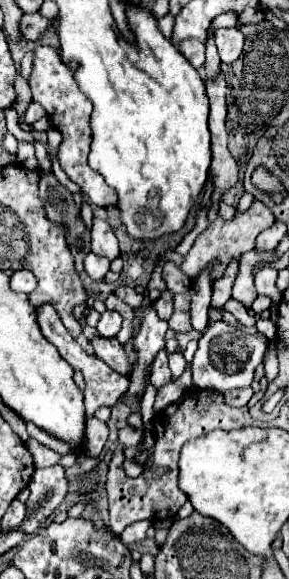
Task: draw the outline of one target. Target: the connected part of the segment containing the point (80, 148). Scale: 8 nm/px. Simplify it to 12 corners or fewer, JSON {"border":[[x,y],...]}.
{"border":[[36,47],[32,101],[62,133],[64,173],[90,203],[118,197],[88,165],[92,101],[60,53]]}

